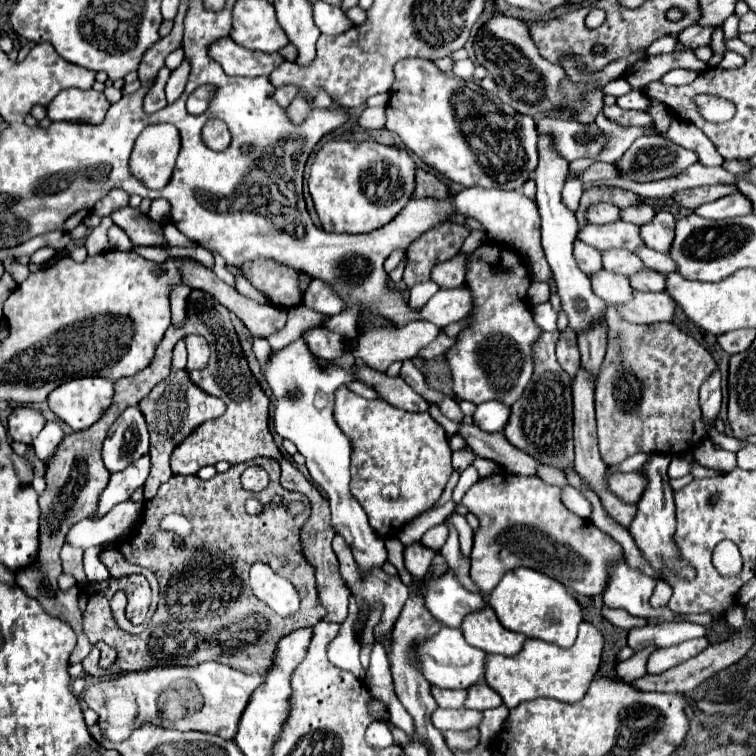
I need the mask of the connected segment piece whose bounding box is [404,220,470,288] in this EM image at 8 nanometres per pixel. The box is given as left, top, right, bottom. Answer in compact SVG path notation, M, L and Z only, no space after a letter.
M444 220L436 228L424 232L418 240L414 240L406 250L408 256L404 268L406 286L412 288L420 282L426 282L430 278L432 266L456 256L468 234L470 234L468 226Z

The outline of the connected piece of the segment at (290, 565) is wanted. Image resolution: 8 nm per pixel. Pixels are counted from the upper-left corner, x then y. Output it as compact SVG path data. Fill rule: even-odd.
M258 458L256 462L236 464L228 472L218 474L212 480L200 480L198 476L172 476L172 480L168 480L166 484L162 484L158 488L158 494L154 496L154 500L150 500L144 506L144 516L142 516L144 522L132 532L132 536L128 540L124 540L120 544L120 550L124 552L124 556L130 562L136 562L138 566L148 566L156 574L156 578L160 582L160 604L148 624L148 632L134 636L134 634L124 632L116 624L112 610L110 610L110 598L102 596L102 592L94 590L94 588L80 592L78 602L80 602L80 610L84 614L84 622L82 622L84 634L88 636L90 644L92 644L92 652L84 658L82 666L90 676L102 678L102 676L112 676L112 674L150 670L150 668L158 668L158 666L196 666L196 664L208 662L208 660L228 664L230 668L240 670L244 674L266 676L268 670L274 666L274 656L276 656L280 638L284 638L288 632L294 632L296 628L304 628L304 624L316 624L326 616L326 608L318 600L316 578L314 578L316 568L304 558L302 546L300 546L300 530L306 524L306 520L310 518L310 510L306 506L304 514L300 514L296 518L286 514L286 502L298 500L298 494L288 490L284 496L284 488L280 486L280 474L276 474L276 472L280 472L280 466L276 460ZM248 464L264 468L270 476L270 484L266 486L266 490L262 490L262 494L252 494L252 492L244 490L240 484L240 476L242 476L244 468L248 468ZM274 494L278 494L282 498L280 504L272 502ZM250 496L256 496L266 504L264 514L248 516L244 512L244 502ZM172 512L186 516L194 524L194 530L188 538L182 540L182 538L176 538L158 528L160 520ZM254 562L270 564L278 576L282 576L294 584L294 588L298 590L298 596L300 596L300 610L296 614L292 614L288 618L280 618L264 602L258 602L258 598L252 594L250 584L248 584L248 568ZM98 640L104 640L118 654L116 662L108 668L98 666L98 660L100 660L100 650L96 648Z

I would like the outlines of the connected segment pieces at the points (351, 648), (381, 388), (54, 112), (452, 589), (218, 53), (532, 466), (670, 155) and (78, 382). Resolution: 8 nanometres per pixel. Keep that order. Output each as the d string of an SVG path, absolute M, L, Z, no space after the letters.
M350 594L348 600L348 617L340 628L340 634L334 638L334 642L328 648L328 660L342 670L354 672L362 680L364 678L364 668L358 660L360 644L358 644L356 635L354 635L358 607L353 594Z
M356 368L356 374L358 374L360 382L378 390L386 402L390 402L398 408L404 408L408 412L426 412L428 410L428 402L418 392L414 392L400 376L392 378L388 374L380 374L372 368Z
M68 88L68 90L62 90L60 96L56 96L46 106L46 114L52 122L68 120L68 122L100 124L108 108L110 108L110 102L102 92Z
M448 570L430 584L426 592L426 604L432 616L436 616L450 628L460 628L462 620L468 614L484 610L488 606L484 596L462 588L454 578L452 570Z
M218 38L208 46L208 56L222 64L228 76L270 76L272 68L284 58L278 52L266 54L248 50L232 38Z
M460 424L458 434L466 440L466 444L480 456L494 460L496 464L504 466L506 472L520 474L520 476L536 476L538 462L528 456L526 452L512 446L504 434L488 434L474 424Z
M660 136L638 138L626 154L616 162L620 178L630 178L634 182L652 182L680 174L698 156L682 146L676 146Z
M76 378L48 394L50 410L72 430L86 430L108 410L114 396L112 380Z

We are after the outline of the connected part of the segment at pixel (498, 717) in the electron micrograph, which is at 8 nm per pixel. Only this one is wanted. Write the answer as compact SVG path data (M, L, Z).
M498 706L498 708L484 710L482 714L484 714L484 720L480 724L480 742L490 744L500 734L502 724L508 718L508 710L504 706Z

